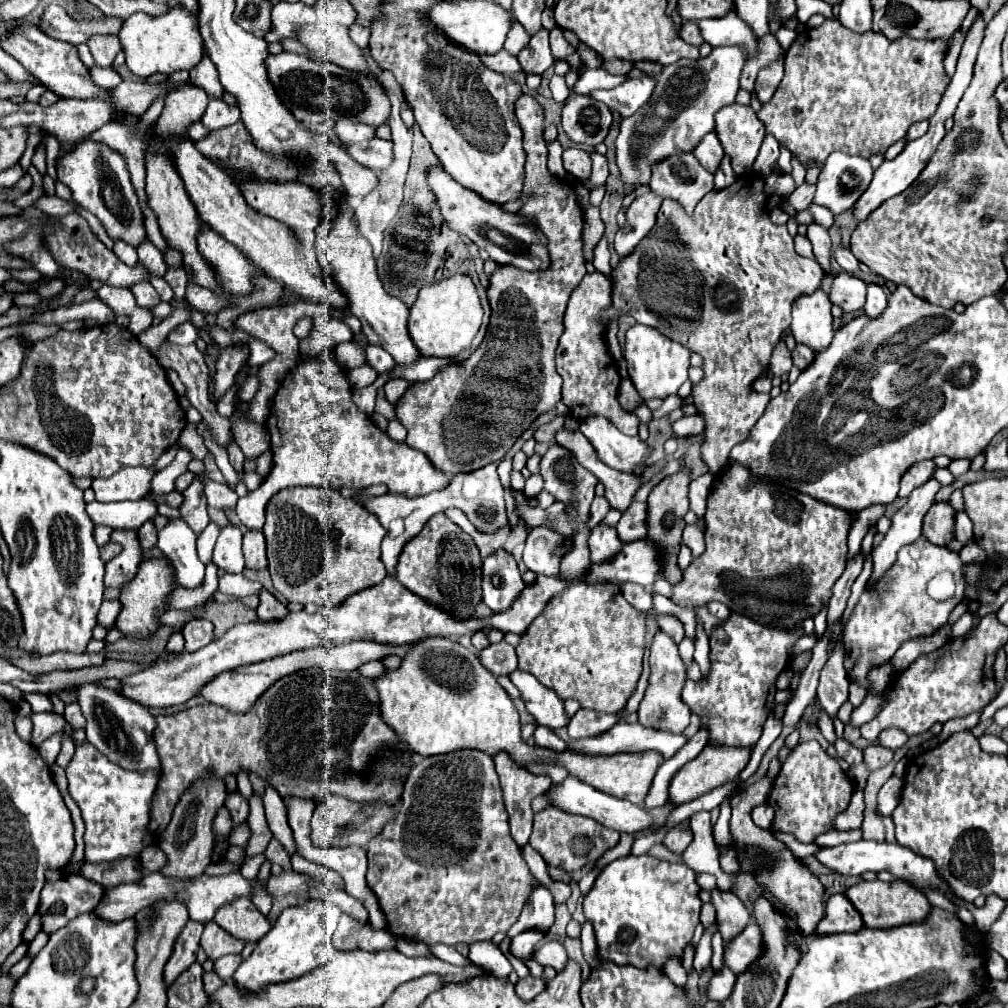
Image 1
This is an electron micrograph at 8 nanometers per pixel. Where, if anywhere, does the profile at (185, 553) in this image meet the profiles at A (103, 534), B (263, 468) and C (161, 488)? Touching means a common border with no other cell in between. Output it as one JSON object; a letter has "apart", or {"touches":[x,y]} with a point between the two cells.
{"A":"apart","B":"apart","C":"apart"}

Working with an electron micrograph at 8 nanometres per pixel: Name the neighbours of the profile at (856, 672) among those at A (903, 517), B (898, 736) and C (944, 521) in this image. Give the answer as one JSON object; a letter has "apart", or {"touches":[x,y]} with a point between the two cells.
{"A":{"touches":[895,559]},"B":"apart","C":{"touches":[931,541]}}

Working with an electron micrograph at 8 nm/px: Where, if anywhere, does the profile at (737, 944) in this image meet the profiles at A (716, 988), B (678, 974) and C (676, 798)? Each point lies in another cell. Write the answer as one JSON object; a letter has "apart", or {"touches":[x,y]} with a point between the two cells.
{"A":{"touches":[730,969]},"B":"apart","C":"apart"}

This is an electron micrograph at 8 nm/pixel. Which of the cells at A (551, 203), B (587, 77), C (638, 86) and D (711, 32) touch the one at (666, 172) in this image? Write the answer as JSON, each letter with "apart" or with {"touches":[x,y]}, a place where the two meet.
{"A":"apart","B":"apart","C":"apart","D":"apart"}

